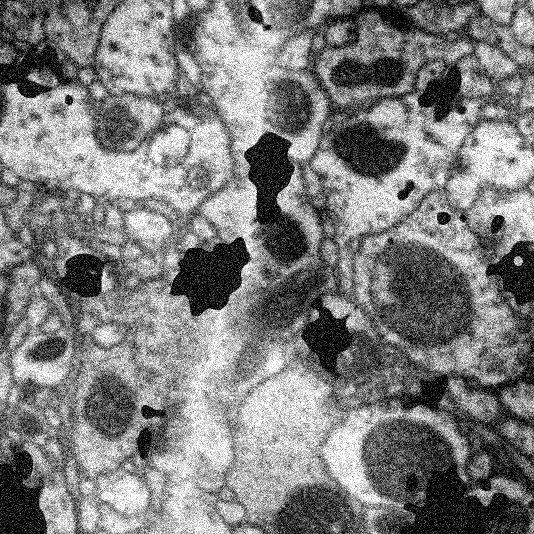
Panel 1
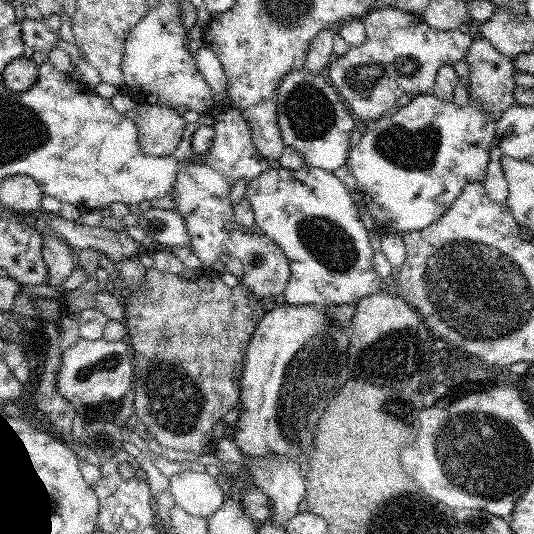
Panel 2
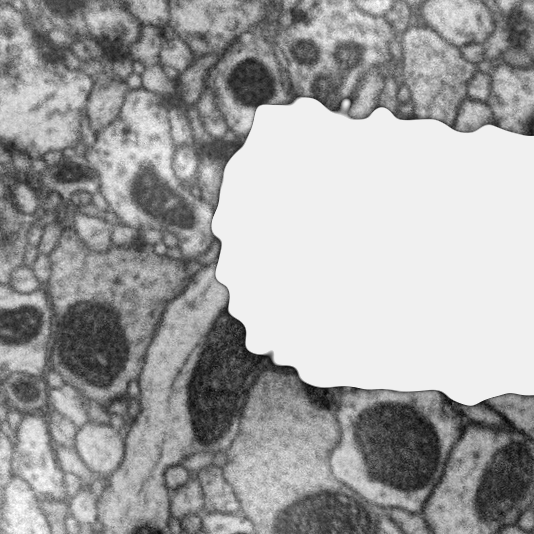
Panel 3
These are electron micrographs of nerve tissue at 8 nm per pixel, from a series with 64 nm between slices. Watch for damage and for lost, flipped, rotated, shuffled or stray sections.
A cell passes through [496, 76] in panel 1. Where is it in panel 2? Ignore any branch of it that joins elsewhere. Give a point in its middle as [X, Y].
[514, 35]

